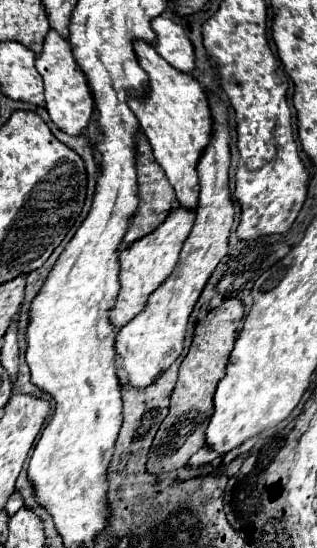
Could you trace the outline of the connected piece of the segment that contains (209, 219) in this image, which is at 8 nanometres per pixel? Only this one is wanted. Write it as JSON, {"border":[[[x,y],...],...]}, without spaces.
{"border":[[[207,93],[209,109],[213,119],[213,133],[209,145],[203,149],[201,159],[197,163],[199,173],[199,203],[197,203],[197,219],[183,243],[179,261],[173,273],[159,285],[145,303],[145,309],[133,317],[125,327],[117,331],[117,355],[121,357],[121,367],[125,371],[125,379],[133,387],[151,385],[181,353],[183,337],[187,329],[187,319],[197,303],[207,279],[211,277],[217,263],[227,253],[227,239],[233,225],[233,203],[229,193],[229,165],[231,165],[231,131],[229,131],[229,113],[225,103],[215,93]]]}

